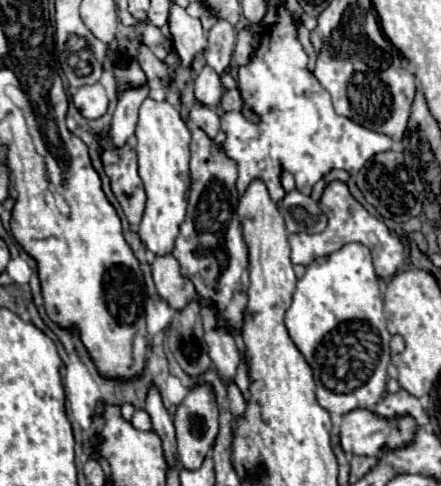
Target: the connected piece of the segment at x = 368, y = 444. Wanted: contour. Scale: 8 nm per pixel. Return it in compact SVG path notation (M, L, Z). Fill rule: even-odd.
M355 409L353 413L345 413L343 421L341 421L341 429L339 429L339 437L341 437L341 447L347 455L371 455L377 457L383 453L383 447L389 449L397 449L403 445L409 445L413 441L415 435L415 421L407 415L403 419L391 421L391 419L383 419L367 409Z

